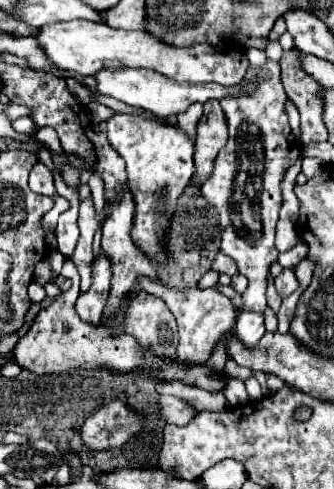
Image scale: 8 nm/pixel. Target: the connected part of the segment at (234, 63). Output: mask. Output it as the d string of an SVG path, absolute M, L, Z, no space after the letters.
M85 19L77 21L59 21L41 27L37 41L45 49L47 57L59 69L75 71L81 75L95 75L101 69L121 69L121 67L143 67L163 73L175 81L187 83L219 83L219 85L237 85L247 73L249 59L245 47L237 41L221 41L217 47L209 43L197 43L193 47L175 47L161 43L151 37L147 31L125 31L113 29L109 25L97 25Z

